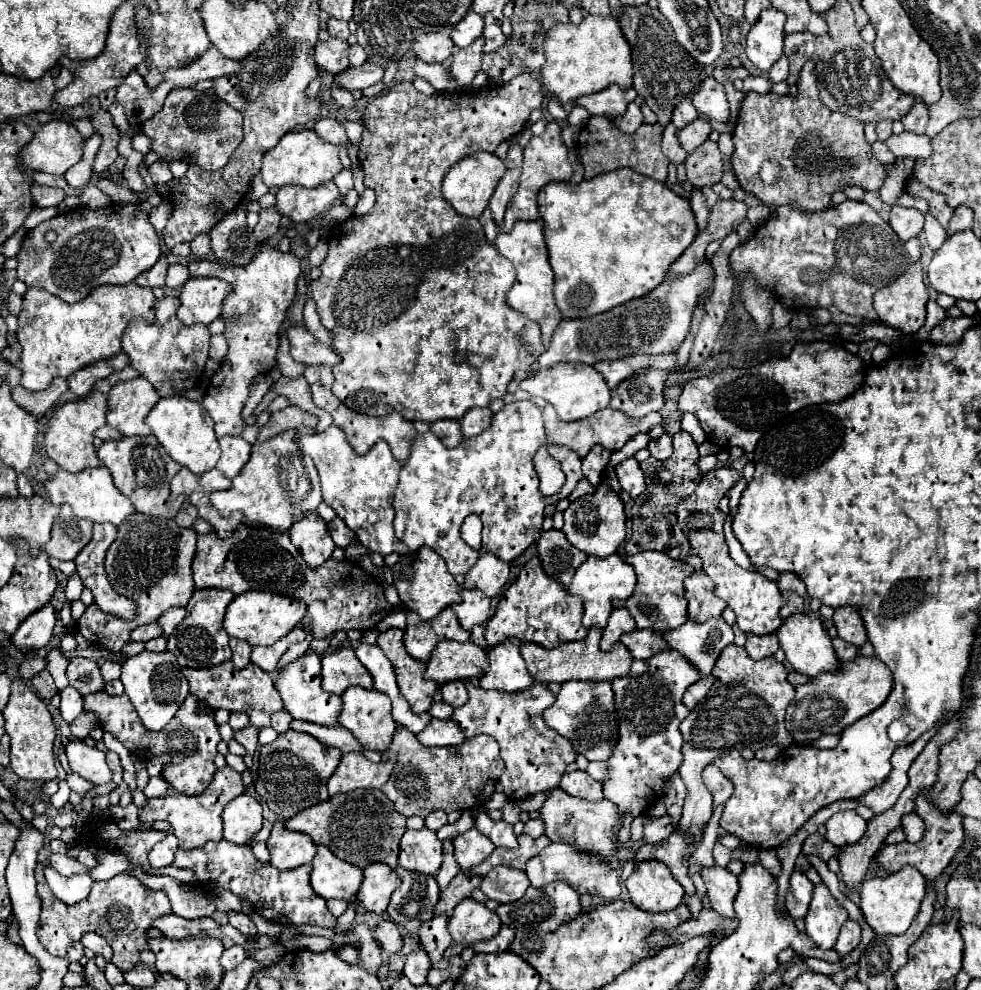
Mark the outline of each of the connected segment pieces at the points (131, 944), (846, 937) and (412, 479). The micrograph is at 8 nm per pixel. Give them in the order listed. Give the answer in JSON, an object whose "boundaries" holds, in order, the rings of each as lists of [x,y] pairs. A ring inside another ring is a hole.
{"boundaries":[[[[39,862],[34,872],[38,883],[38,897],[44,895],[38,937],[40,937],[40,943],[44,945],[44,949],[48,949],[52,955],[64,957],[70,943],[78,941],[86,931],[94,931],[110,943],[110,947],[114,951],[112,963],[118,969],[128,971],[138,963],[140,951],[148,949],[144,933],[150,929],[152,921],[172,911],[170,899],[166,897],[164,891],[148,889],[146,885],[142,885],[140,879],[132,877],[130,873],[120,873],[108,881],[94,881],[88,899],[84,899],[76,905],[70,905],[70,907],[62,905],[62,901],[56,901],[56,897],[52,895],[52,891],[46,885],[44,868],[45,866]]],[[[848,919],[846,925],[842,927],[840,935],[838,935],[836,945],[834,945],[836,953],[840,953],[840,957],[844,957],[844,955],[848,955],[850,951],[854,951],[854,949],[858,947],[858,943],[860,943],[860,933],[862,933],[860,925],[858,925],[854,919]]],[[[514,401],[514,403],[506,405],[500,413],[494,415],[490,429],[486,429],[484,433],[480,433],[472,439],[464,439],[456,449],[448,449],[446,445],[442,445],[442,441],[430,431],[418,435],[412,443],[410,459],[406,461],[406,465],[400,471],[400,483],[398,483],[396,497],[394,497],[396,537],[400,541],[404,541],[412,551],[420,549],[422,545],[434,549],[440,557],[444,557],[444,561],[448,565],[448,571],[452,575],[468,573],[470,567],[478,561],[478,557],[482,553],[494,553],[502,561],[516,559],[524,549],[528,549],[532,543],[538,541],[540,531],[542,531],[542,521],[544,521],[544,507],[558,503],[562,497],[568,497],[572,493],[572,489],[576,487],[576,483],[580,481],[580,477],[584,477],[580,457],[574,451],[564,449],[564,447],[548,445],[550,453],[558,451],[556,459],[560,461],[562,471],[566,473],[566,483],[556,495],[544,497],[538,491],[538,475],[536,475],[534,465],[532,465],[532,459],[534,459],[536,451],[544,443],[546,443],[546,435],[544,435],[542,411],[532,401]],[[472,513],[476,513],[482,519],[482,525],[484,525],[482,527],[482,549],[480,551],[474,551],[460,537],[460,527],[462,527],[464,519]]]]}

